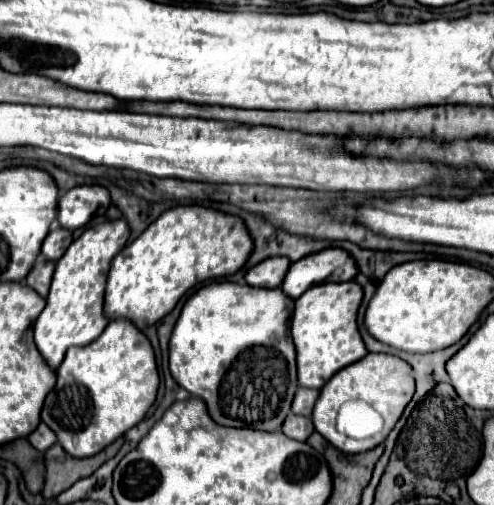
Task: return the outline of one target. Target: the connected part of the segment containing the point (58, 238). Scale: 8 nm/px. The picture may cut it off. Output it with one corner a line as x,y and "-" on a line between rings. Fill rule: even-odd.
55,227
55,229
47,235
47,239
43,241
41,253
43,253
49,261
57,261
57,259
65,253
65,249
71,245
71,241
73,241
73,233
71,233
71,231
61,229
61,227

